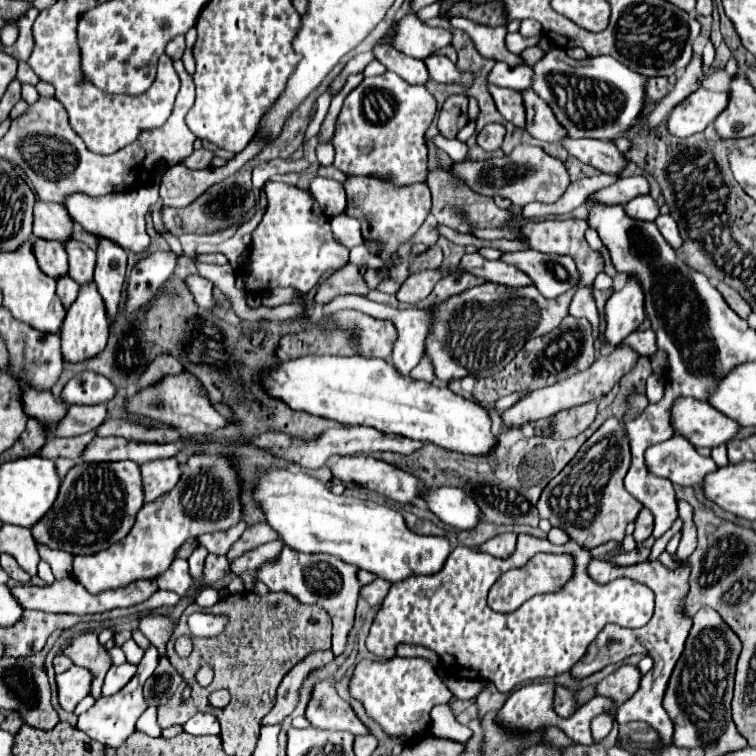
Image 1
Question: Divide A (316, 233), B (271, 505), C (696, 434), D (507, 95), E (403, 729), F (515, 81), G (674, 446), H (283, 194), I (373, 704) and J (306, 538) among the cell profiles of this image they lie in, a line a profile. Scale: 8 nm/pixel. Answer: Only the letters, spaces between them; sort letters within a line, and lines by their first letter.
A H
B J
C
D
E I
F
G

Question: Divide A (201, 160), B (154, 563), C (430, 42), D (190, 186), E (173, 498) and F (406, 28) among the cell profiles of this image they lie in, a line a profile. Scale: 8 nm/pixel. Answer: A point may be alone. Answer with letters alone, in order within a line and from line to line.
A
B E
C F
D

